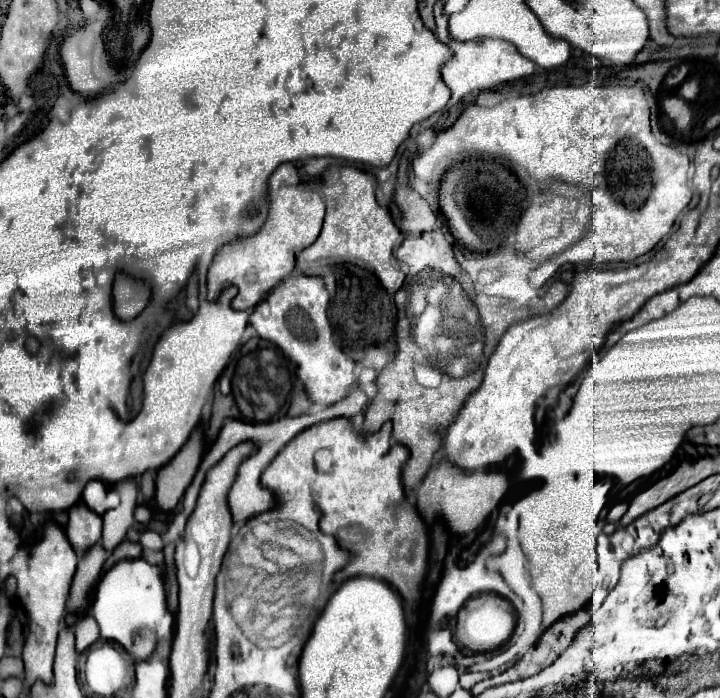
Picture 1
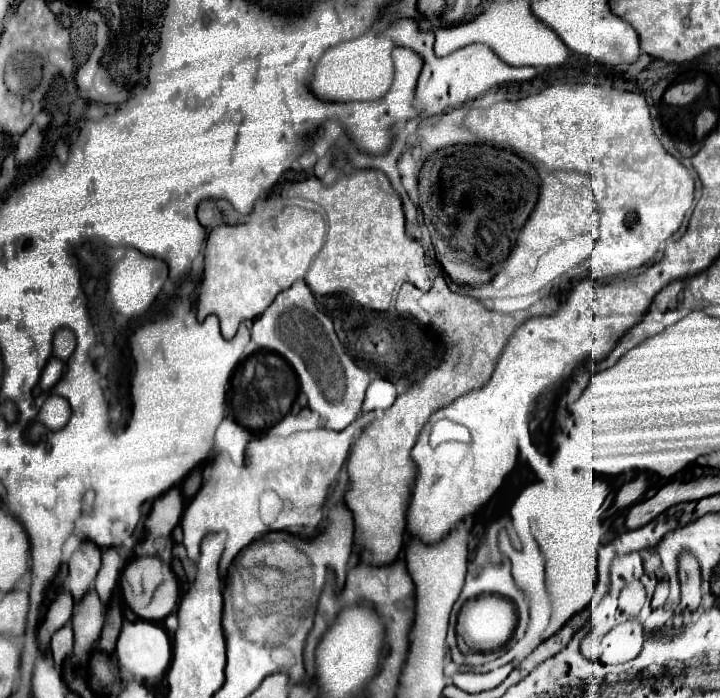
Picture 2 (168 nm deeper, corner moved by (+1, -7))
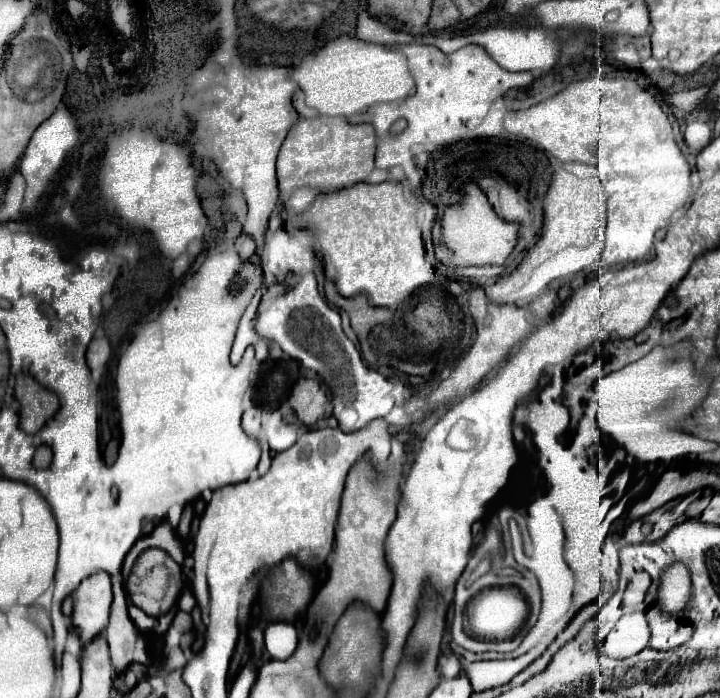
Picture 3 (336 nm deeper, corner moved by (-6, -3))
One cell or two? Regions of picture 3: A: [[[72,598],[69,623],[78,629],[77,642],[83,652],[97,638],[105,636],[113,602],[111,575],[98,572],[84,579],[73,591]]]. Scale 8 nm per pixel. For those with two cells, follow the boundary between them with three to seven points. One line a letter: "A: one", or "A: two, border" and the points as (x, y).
A: one

